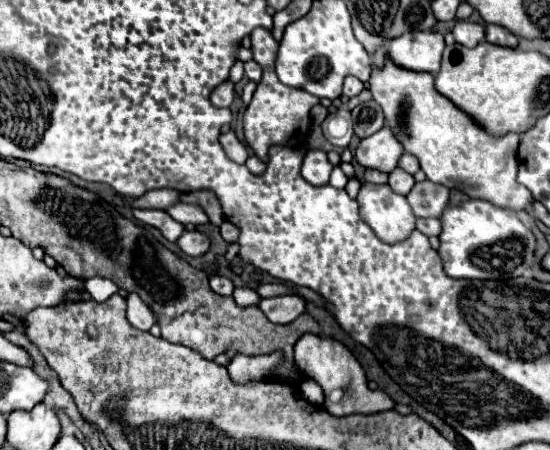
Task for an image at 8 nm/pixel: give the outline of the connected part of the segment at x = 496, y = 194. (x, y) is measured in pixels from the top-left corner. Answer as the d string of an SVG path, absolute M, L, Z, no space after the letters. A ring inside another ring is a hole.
M384 58L384 66L374 66L372 68L372 78L368 80L368 88L374 94L374 100L382 106L384 116L388 126L394 130L396 138L402 142L404 150L414 154L420 160L420 168L424 170L426 178L444 184L448 188L464 188L470 198L480 198L488 200L496 206L504 206L510 210L530 210L530 202L534 200L524 186L518 184L516 172L518 172L518 134L510 132L504 136L494 136L486 132L478 122L472 122L472 116L460 110L456 104L452 104L448 98L444 98L436 86L434 86L434 76L432 74L412 74L412 70L396 70L392 66L392 58Z

